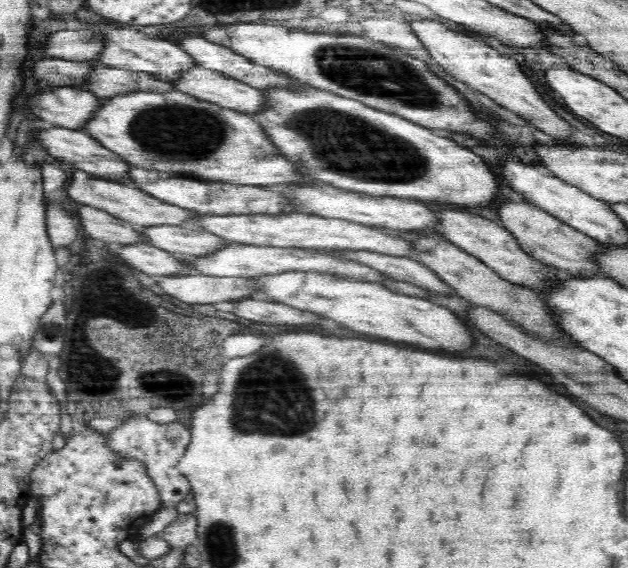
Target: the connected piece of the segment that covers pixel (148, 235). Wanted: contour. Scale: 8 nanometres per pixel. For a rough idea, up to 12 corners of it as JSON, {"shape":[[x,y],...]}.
{"shape":[[142,227],[150,245],[183,261],[233,243],[202,228]]}

